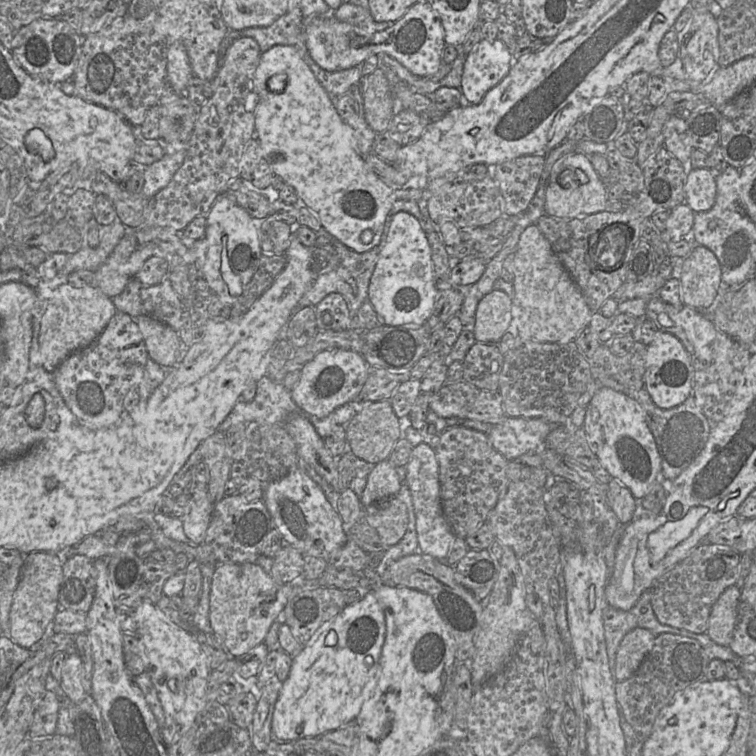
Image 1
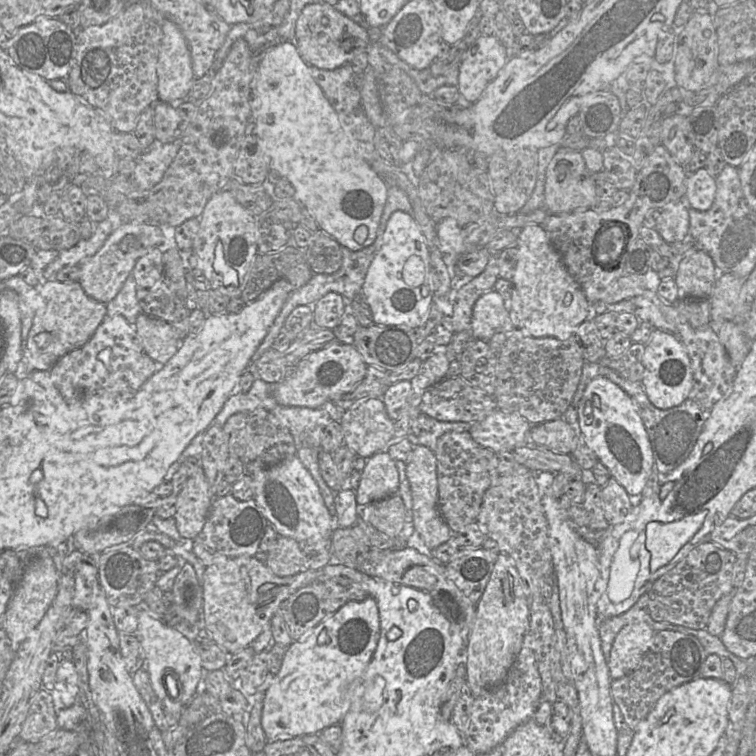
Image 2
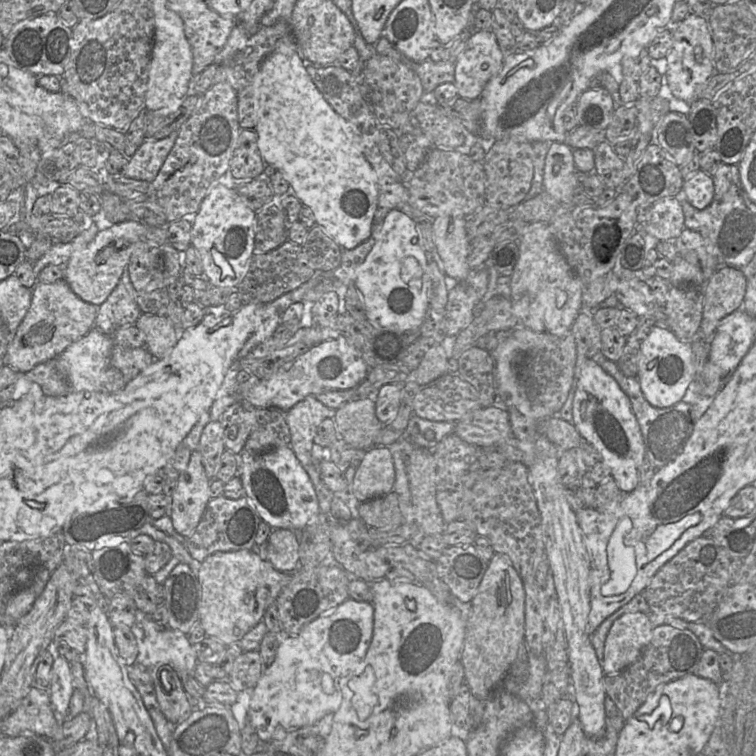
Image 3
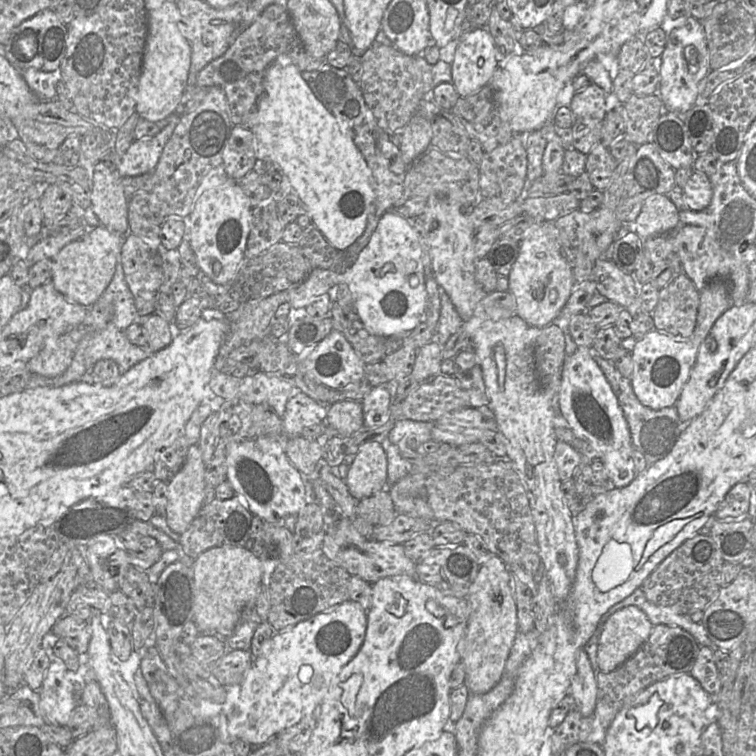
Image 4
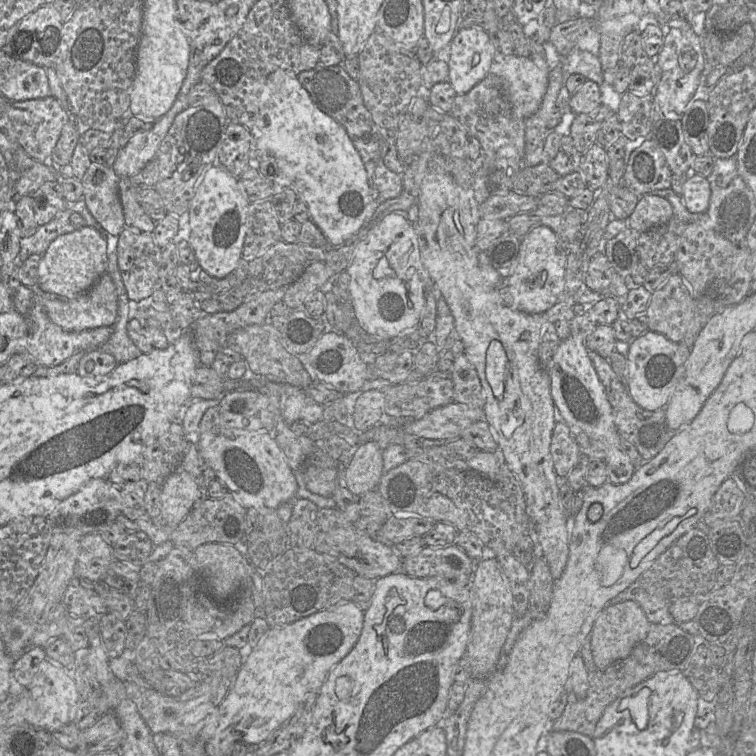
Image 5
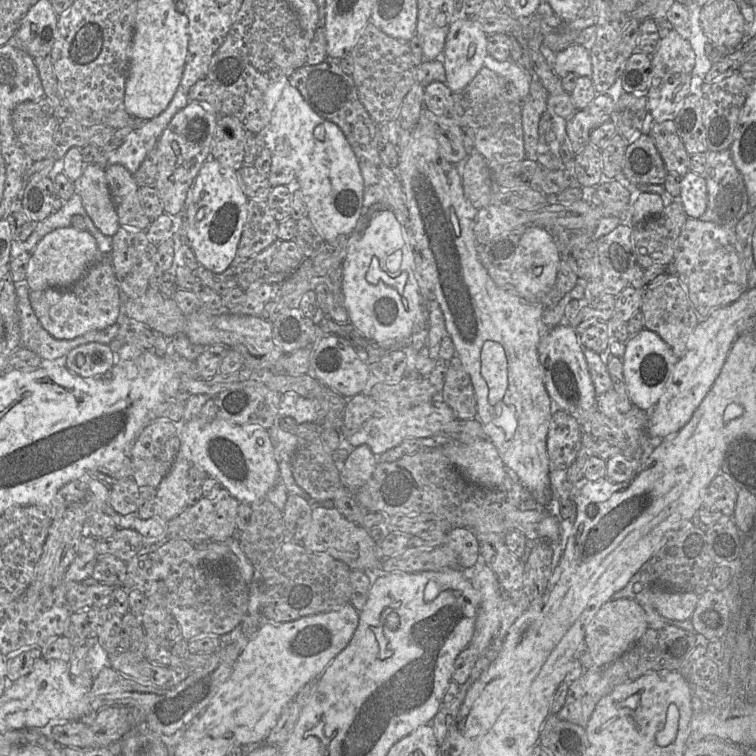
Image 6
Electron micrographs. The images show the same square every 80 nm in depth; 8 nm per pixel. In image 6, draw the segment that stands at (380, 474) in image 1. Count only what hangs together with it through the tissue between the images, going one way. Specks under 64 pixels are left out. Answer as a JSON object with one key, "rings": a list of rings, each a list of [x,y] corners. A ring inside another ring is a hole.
{"rings":[[[366,444],[355,447],[344,461],[339,472],[343,485],[351,491],[363,487],[371,478],[378,463],[378,457]]]}

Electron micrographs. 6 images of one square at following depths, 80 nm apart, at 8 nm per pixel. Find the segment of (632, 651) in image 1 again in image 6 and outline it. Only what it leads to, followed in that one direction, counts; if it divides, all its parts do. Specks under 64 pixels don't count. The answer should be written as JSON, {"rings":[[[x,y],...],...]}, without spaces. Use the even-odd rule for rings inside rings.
{"rings":[[[621,598],[604,603],[587,625],[584,635],[594,665],[603,668],[612,663],[628,651],[648,628],[645,613],[634,599]]]}

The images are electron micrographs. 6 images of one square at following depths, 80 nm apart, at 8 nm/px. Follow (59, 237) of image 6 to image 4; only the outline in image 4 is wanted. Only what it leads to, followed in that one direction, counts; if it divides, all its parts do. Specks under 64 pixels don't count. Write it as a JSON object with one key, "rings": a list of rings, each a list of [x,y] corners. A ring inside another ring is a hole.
{"rings":[[[102,225],[95,227],[83,238],[70,242],[52,260],[51,283],[71,302],[90,307],[95,304],[109,286],[118,262],[124,236],[117,235]]]}

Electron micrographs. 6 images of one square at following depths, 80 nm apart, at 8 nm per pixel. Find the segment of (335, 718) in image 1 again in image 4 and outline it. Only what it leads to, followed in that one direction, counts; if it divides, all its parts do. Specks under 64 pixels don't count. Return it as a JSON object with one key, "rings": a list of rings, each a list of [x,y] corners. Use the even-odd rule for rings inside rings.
{"rings":[[[347,600],[289,629],[277,631],[262,654],[254,658],[240,685],[236,709],[227,717],[229,739],[265,744],[305,715],[313,715],[341,669],[359,652],[366,630],[367,610]]]}

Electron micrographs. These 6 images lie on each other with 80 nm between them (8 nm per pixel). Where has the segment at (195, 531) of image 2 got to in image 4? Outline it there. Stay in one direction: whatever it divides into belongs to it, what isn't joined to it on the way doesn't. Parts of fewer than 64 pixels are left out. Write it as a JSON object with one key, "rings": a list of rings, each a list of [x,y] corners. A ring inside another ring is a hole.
{"rings":[[[197,444],[189,445],[184,464],[169,480],[165,518],[169,528],[184,533],[205,504],[205,467]]]}

